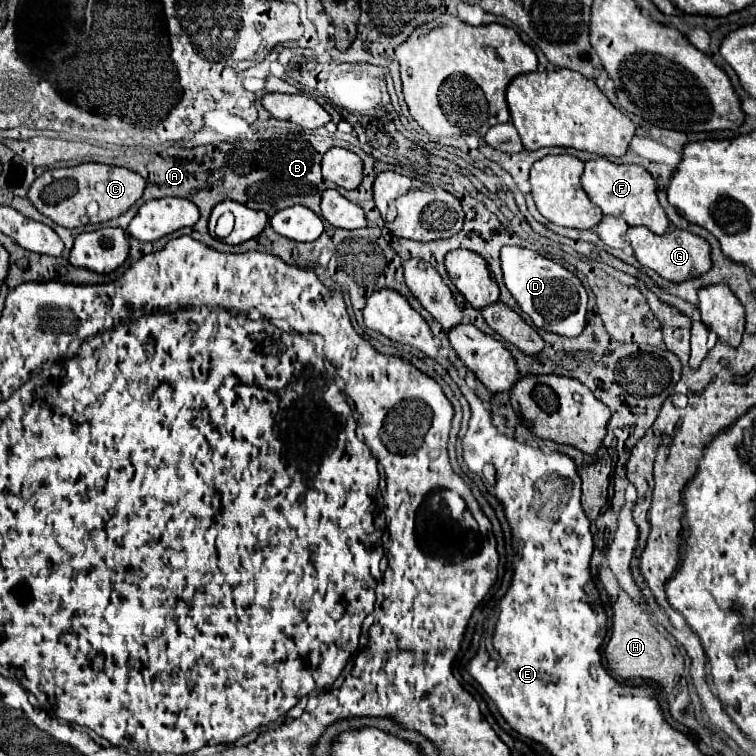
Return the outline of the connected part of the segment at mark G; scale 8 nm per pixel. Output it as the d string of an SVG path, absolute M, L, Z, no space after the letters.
M629 227L627 237L631 241L631 247L635 251L637 261L643 267L653 269L663 279L673 281L673 283L683 283L687 279L701 277L713 265L709 243L705 239L689 233L689 231L683 231L683 229L673 229L673 231L667 231L665 235L655 235L647 227Z

